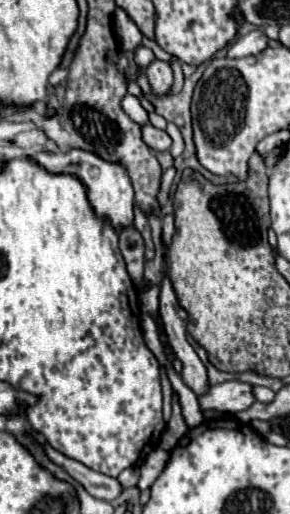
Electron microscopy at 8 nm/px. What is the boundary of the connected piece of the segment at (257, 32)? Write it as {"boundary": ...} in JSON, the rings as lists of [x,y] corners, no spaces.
{"boundary":[[[253,29],[247,35],[239,37],[235,43],[229,45],[227,57],[247,57],[247,55],[259,55],[263,49],[267,49],[267,35],[261,29]]]}

